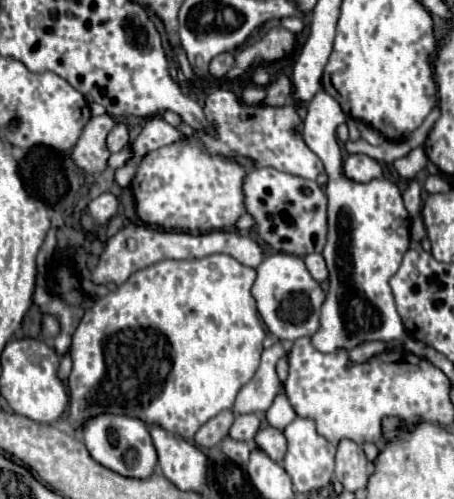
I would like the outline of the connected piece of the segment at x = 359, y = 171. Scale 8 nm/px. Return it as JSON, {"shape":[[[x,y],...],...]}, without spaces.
{"shape":[[[351,154],[347,156],[347,160],[343,162],[343,170],[345,176],[357,182],[369,182],[373,178],[381,178],[381,166],[377,160],[365,156],[365,154]]]}

